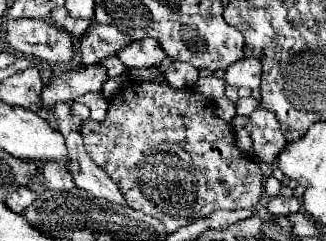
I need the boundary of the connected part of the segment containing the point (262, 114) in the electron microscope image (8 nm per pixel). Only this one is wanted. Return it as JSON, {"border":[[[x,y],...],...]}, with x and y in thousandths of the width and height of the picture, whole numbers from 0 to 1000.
{"border":[[[794,440],[758,506],[758,539],[776,581],[776,656],[794,680],[844,672],[856,631],[874,614],[874,573],[856,539],[856,506],[844,506],[837,481],[844,473]]]}

